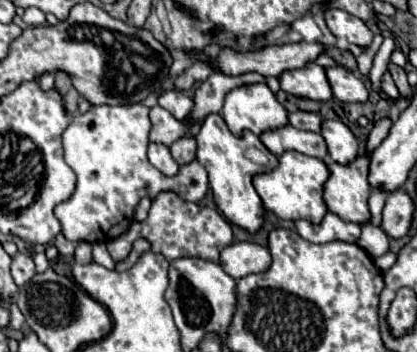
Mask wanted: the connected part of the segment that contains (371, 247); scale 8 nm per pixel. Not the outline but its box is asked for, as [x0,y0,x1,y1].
[359,223,389,259]

